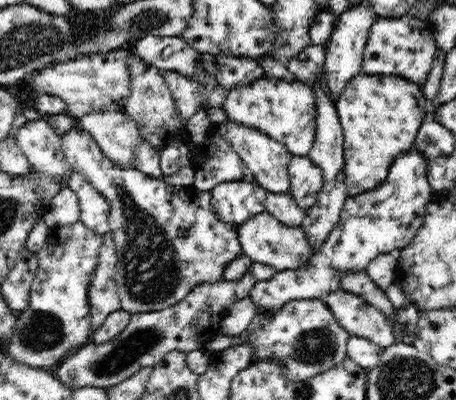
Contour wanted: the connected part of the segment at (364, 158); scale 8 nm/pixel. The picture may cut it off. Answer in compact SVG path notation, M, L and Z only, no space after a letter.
M362 73L347 82L335 104L345 137L343 173L348 196L372 192L387 179L391 162L414 147L419 128L430 110L430 102L421 86L393 74Z

